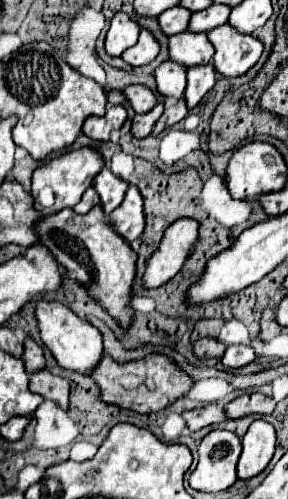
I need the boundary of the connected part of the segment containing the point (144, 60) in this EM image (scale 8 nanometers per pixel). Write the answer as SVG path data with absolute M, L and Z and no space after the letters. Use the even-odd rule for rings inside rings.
M142 31L138 43L136 43L134 47L126 49L126 51L122 53L122 59L124 59L130 67L142 67L142 65L152 63L152 61L156 59L158 51L160 51L160 45L158 45L156 39L152 37L152 33L150 33L150 31Z

